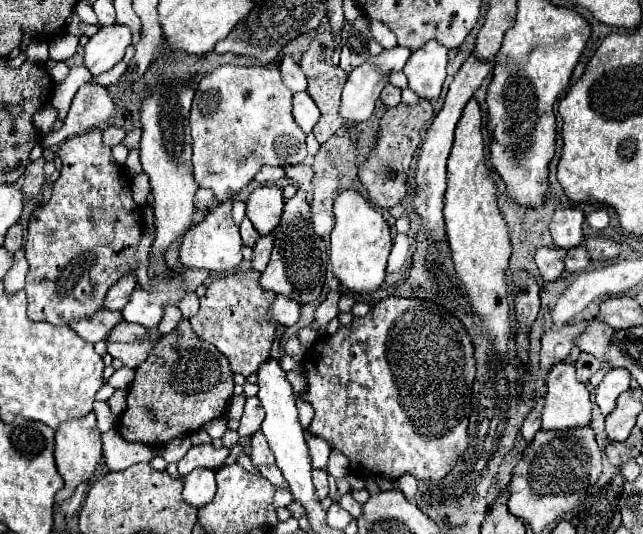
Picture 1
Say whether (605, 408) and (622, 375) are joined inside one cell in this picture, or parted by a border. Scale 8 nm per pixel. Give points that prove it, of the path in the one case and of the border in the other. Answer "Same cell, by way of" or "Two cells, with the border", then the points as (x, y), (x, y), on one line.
Same cell, by way of (607, 390)

